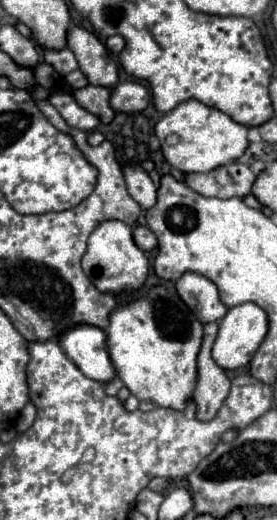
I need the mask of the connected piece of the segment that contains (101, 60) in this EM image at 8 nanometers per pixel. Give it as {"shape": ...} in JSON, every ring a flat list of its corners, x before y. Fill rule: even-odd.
{"shape":[[73,26,67,32,67,46,77,56,79,68,89,78,89,84,95,86,117,84,117,64,95,34,87,32,85,28]]}

